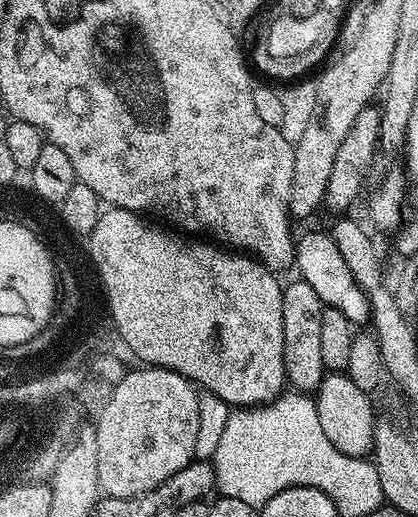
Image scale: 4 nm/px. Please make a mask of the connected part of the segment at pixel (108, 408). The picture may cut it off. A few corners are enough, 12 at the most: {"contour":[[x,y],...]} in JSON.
{"contour":[[126,372],[99,410],[101,493],[139,496],[194,460],[199,389]]}

